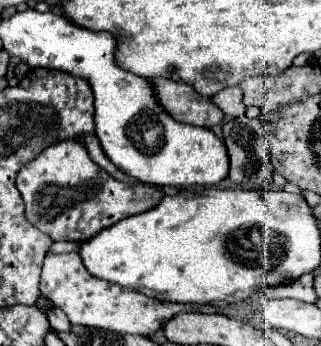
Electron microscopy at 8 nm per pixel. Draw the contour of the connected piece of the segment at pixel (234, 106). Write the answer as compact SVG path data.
M228 87L222 89L212 97L212 103L218 105L226 117L236 117L244 115L244 103L242 103L242 91L240 87Z

